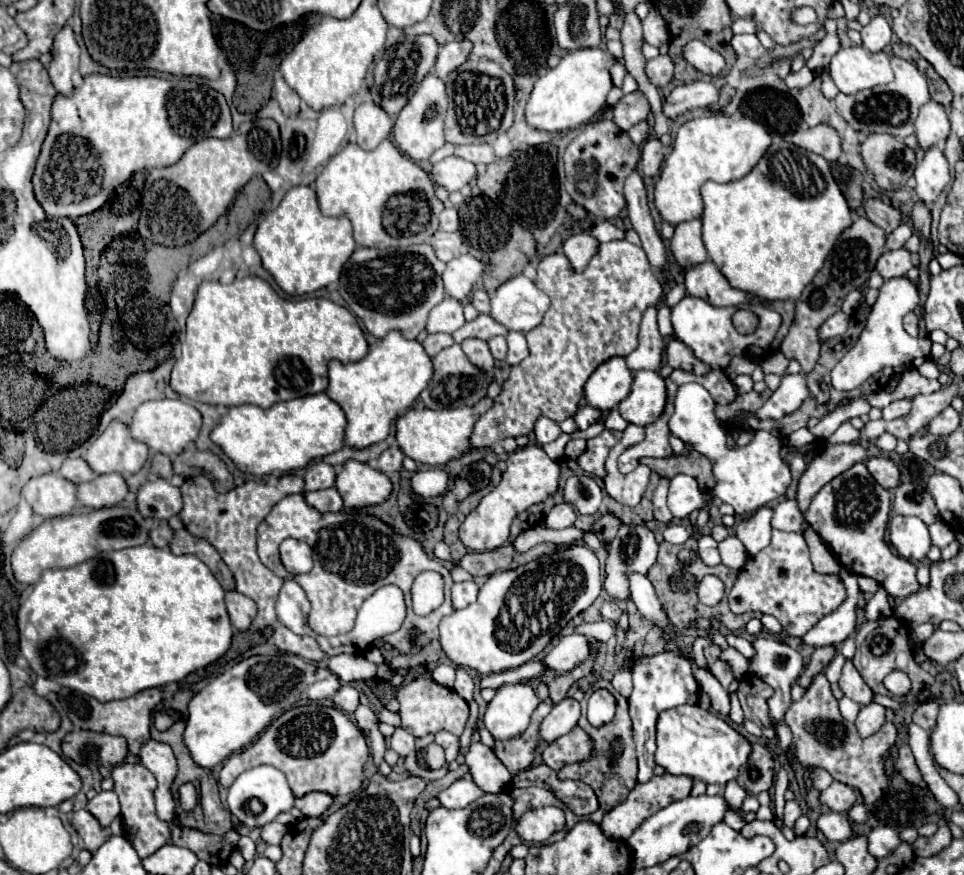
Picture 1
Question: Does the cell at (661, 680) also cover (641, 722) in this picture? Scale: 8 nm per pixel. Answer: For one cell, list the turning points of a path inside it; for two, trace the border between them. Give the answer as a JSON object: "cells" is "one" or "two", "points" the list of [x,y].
{"cells":"one","points":[[652,688]]}

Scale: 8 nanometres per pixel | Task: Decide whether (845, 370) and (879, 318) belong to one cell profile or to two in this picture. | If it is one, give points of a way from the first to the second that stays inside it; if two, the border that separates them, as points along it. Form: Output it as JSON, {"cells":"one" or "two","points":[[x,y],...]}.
{"cells":"one","points":[[855,372]]}

